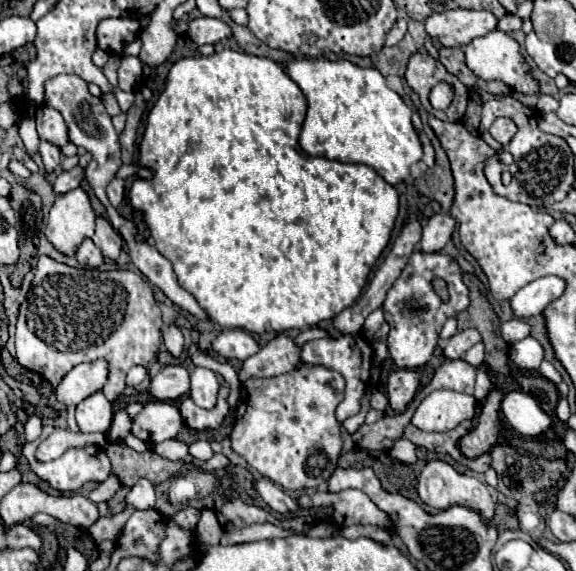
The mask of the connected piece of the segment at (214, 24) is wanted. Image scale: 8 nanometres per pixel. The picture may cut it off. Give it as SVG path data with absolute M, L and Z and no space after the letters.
M201 16L201 18L195 18L195 20L189 22L189 26L187 26L187 36L189 36L197 46L215 44L215 42L221 42L223 38L229 38L229 36L231 36L231 26L229 26L227 22L223 22L221 18Z

